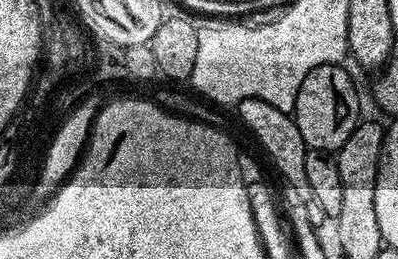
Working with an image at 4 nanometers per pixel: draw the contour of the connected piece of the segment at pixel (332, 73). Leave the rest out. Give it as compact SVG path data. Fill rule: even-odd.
M319 65L296 92L294 120L305 146L312 151L338 151L361 120L360 101L348 73L340 65ZM332 149L332 150L328 150Z

